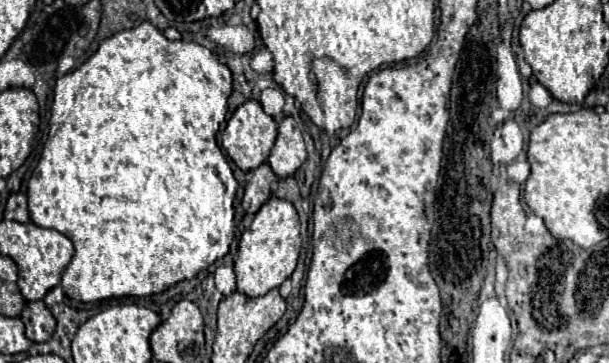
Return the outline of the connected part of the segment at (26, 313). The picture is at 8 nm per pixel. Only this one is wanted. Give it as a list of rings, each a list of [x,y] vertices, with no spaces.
[[[42,300],[26,302],[20,318],[26,324],[26,334],[32,342],[48,342],[52,338],[56,320]]]

